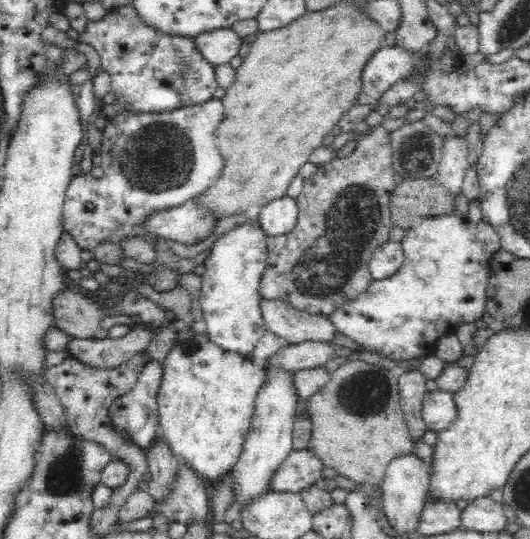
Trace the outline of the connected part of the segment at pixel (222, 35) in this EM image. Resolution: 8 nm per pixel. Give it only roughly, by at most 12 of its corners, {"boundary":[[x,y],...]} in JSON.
{"boundary":[[230,27],[192,39],[213,65],[238,54],[242,37]]}

